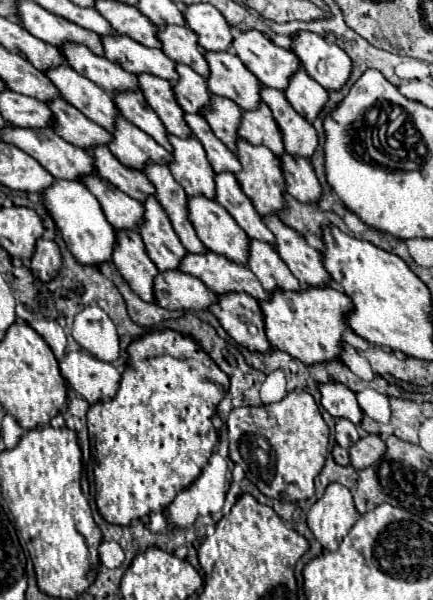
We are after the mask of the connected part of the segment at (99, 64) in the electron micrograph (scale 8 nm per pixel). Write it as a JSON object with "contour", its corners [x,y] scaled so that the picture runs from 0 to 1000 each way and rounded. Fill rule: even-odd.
{"contour":[[[148,70],[139,77],[139,87],[162,113],[171,113],[180,123],[199,127],[254,157],[268,150],[319,150],[319,133],[309,123],[296,123],[282,110],[268,110],[263,103],[222,93],[189,73]]]}

